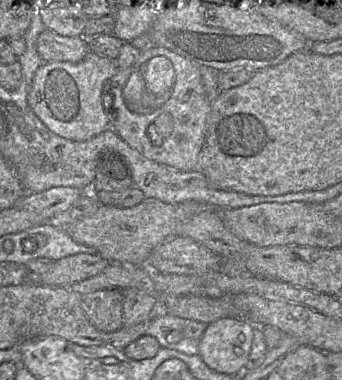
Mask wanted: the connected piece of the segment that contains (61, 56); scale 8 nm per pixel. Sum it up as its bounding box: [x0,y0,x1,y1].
[37,29,90,63]

